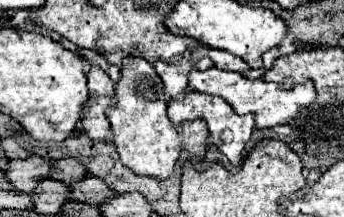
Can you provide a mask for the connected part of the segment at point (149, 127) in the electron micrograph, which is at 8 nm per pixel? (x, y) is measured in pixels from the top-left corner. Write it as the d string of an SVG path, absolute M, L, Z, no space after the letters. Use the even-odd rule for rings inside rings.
M127 57L121 69L121 81L115 91L117 105L109 107L107 119L111 123L115 135L115 147L125 167L129 167L137 175L155 177L165 181L173 175L173 169L183 151L189 151L193 161L203 161L207 151L209 131L205 129L205 121L191 121L189 125L173 125L167 117L167 99L157 73L153 73L153 65L139 57Z

